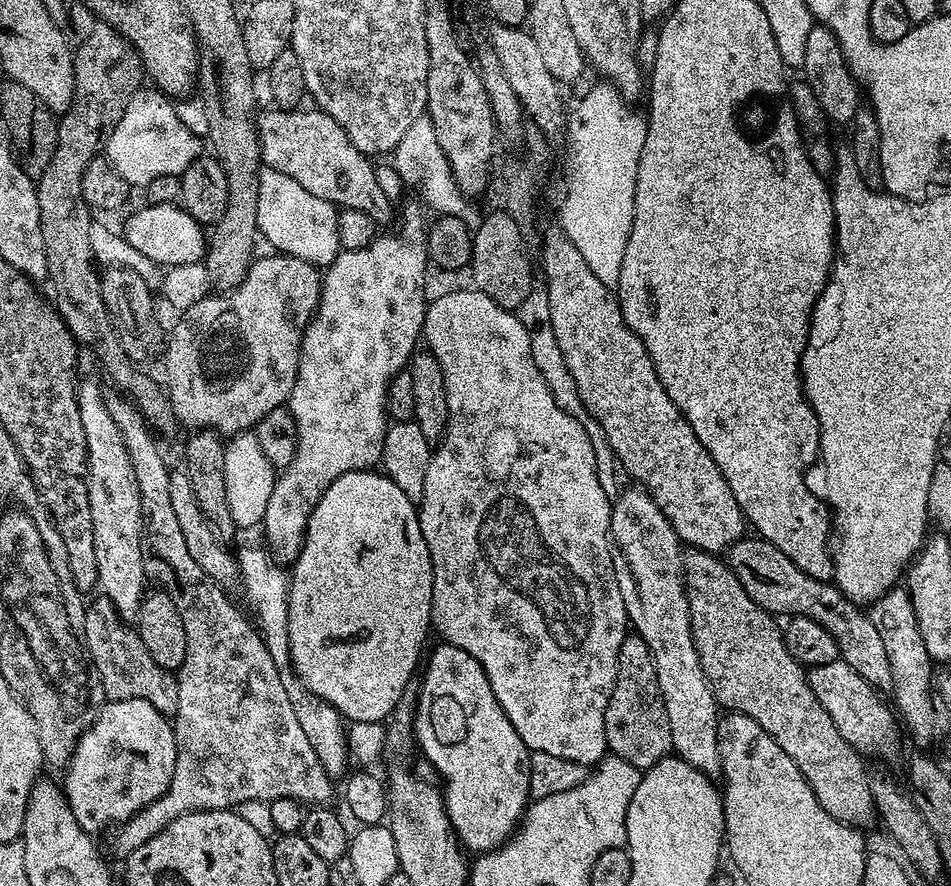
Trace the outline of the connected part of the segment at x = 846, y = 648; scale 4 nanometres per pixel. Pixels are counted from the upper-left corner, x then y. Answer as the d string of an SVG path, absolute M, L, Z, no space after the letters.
M741 538L733 542L726 553L726 563L731 572L742 582L742 590L754 598L762 610L772 613L773 617L791 618L805 616L822 626L840 651L839 659L847 662L870 686L881 694L892 691L890 678L890 658L886 658L886 649L874 622L870 622L867 611L861 605L854 603L842 590L836 587L832 580L810 578L806 570L798 570L778 546L768 540Z

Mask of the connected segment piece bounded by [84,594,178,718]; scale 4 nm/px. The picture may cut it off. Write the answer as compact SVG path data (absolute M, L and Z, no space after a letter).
M103 594L97 597L93 604L91 601L87 605L84 613L84 646L95 675L100 677L100 687L104 689L105 697L108 700L142 698L164 716L175 717L178 710L176 676L150 658L150 650L146 650L139 631L124 625L127 623L122 622L108 597Z

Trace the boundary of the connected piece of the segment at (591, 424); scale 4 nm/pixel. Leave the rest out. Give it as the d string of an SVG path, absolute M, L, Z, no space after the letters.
M533 290L523 300L520 307L515 309L515 313L522 322L522 326L526 326L526 334L530 334L530 350L534 354L534 366L538 366L542 378L546 378L546 386L550 386L550 394L554 394L554 402L558 402L558 406L562 410L566 410L566 414L570 414L570 418L578 418L578 422L582 422L582 430L586 430L586 434L590 434L590 446L594 446L594 462L602 491L609 498L619 496L622 485L620 485L621 473L618 471L616 456L612 453L610 442L606 442L606 434L602 434L602 426L598 426L592 413L586 410L570 370L566 370L566 358L562 358L562 350L558 350L558 338L554 338L554 322L550 320L550 298L547 291Z

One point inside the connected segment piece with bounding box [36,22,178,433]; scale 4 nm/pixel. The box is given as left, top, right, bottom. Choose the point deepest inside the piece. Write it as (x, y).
(107, 69)

